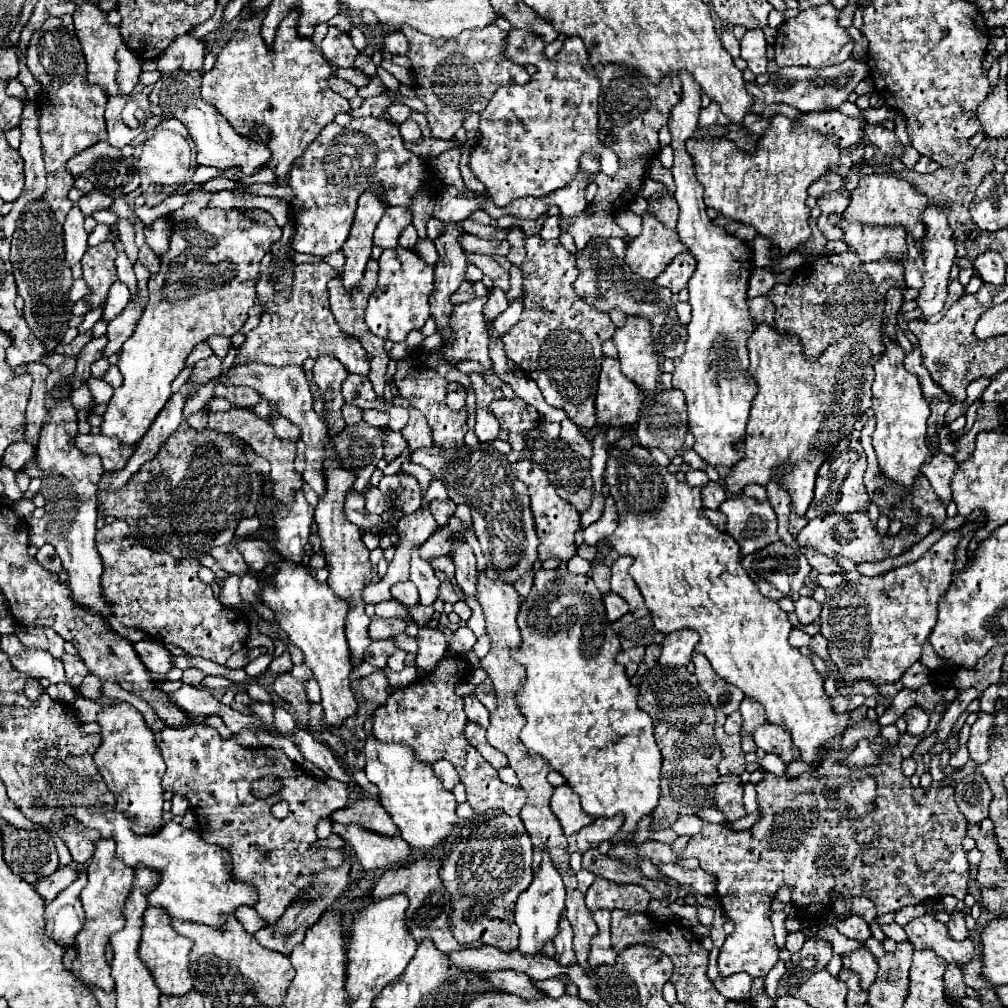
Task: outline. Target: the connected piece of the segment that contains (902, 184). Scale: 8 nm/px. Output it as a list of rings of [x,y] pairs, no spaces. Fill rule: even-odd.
[[[872,173],[860,175],[860,183],[852,191],[852,201],[842,217],[850,221],[876,223],[876,225],[902,225],[912,233],[914,243],[922,243],[926,235],[926,225],[922,223],[920,215],[926,207],[928,207],[926,197],[922,197],[918,189],[908,185],[906,179],[900,179],[894,173]]]

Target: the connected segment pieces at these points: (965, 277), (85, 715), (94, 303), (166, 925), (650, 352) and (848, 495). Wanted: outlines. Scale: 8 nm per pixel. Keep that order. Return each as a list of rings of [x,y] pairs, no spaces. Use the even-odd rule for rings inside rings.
[[[960,259],[958,265],[960,265],[960,277],[958,277],[958,281],[960,281],[962,285],[968,285],[968,281],[970,281],[972,275],[974,275],[972,261],[968,261],[968,259]]]
[[[76,697],[71,703],[71,707],[79,715],[79,720],[82,723],[95,722],[99,713],[99,703],[93,702],[83,697]]]
[[[104,241],[96,247],[88,247],[82,257],[82,271],[84,271],[82,279],[92,289],[86,301],[90,303],[92,309],[100,307],[106,301],[110,285],[118,279],[114,259],[116,259],[116,249],[114,243],[110,241]]]
[[[150,905],[144,913],[144,929],[142,929],[142,941],[140,941],[140,959],[148,965],[152,971],[156,985],[162,993],[168,995],[184,995],[192,989],[192,975],[188,969],[188,953],[192,949],[192,941],[178,935],[172,927],[172,917],[158,909],[158,905]]]
[[[626,317],[626,323],[616,329],[614,343],[618,347],[618,359],[622,373],[644,389],[644,395],[654,395],[658,387],[658,351],[652,341],[652,325],[644,317]]]
[[[844,437],[838,447],[832,451],[832,457],[822,463],[816,477],[816,497],[812,499],[806,519],[814,519],[818,515],[828,513],[852,513],[868,507],[868,493],[864,487],[864,471],[866,471],[866,453],[858,439]]]

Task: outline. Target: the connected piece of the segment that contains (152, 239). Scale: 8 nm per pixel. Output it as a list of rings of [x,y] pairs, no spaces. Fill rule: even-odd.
[[[160,217],[152,227],[144,227],[146,243],[154,249],[156,255],[166,253],[170,233],[172,233],[172,225],[170,225],[170,221],[166,217]]]

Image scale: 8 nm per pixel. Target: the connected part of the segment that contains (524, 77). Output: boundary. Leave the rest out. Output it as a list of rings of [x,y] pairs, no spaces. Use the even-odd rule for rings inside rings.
[[[404,25],[402,33],[408,39],[408,53],[406,55],[412,61],[412,71],[414,71],[414,79],[416,79],[414,91],[416,91],[416,97],[426,105],[424,115],[428,119],[428,127],[430,127],[434,139],[444,139],[444,141],[454,139],[454,133],[458,127],[462,127],[464,117],[470,113],[482,113],[498,87],[508,85],[508,83],[524,85],[530,81],[530,73],[526,71],[526,67],[510,61],[504,55],[506,33],[502,29],[498,29],[496,25],[490,25],[486,29],[464,31],[452,39],[434,39],[430,35],[418,33],[416,29],[410,29],[410,25]]]

